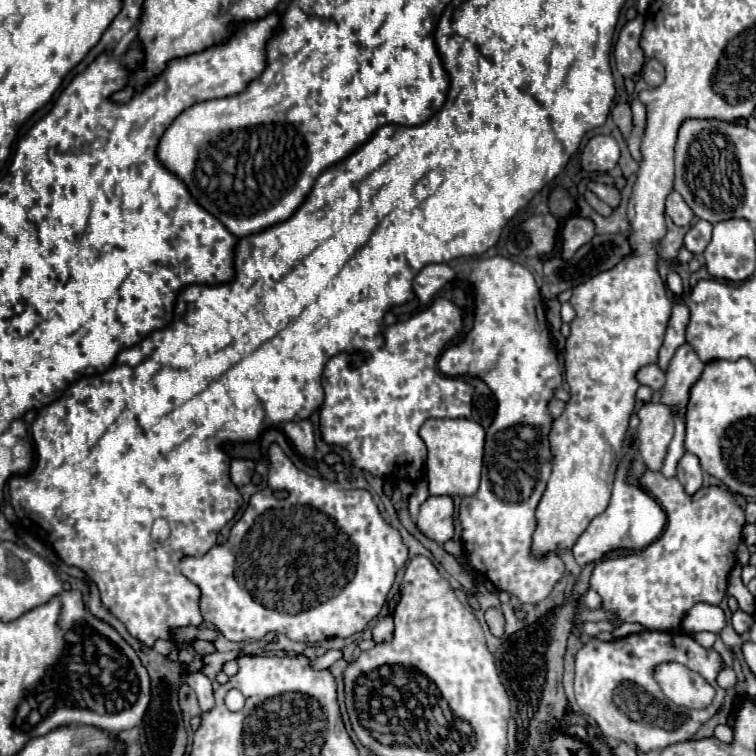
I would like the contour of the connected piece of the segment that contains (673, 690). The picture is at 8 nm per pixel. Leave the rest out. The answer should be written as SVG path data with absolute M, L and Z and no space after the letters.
M680 662L658 664L654 680L674 704L684 708L706 708L714 698L714 688Z

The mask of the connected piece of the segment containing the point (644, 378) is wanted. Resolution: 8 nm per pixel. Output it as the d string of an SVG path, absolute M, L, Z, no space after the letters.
M648 364L638 372L638 382L650 386L652 390L660 390L664 386L664 370L658 364Z

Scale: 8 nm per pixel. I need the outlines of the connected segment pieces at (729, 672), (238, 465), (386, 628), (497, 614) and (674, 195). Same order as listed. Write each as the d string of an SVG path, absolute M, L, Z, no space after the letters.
M724 664L724 670L717 676L718 685L724 689L733 688L736 684L737 677L735 671Z
M232 460L230 464L230 478L236 486L242 486L246 482L250 482L250 472L254 468L254 462L252 460Z
M384 616L376 622L376 626L372 628L372 640L378 642L390 642L394 634L394 624L392 624L392 616Z
M488 608L484 612L484 618L486 618L486 624L488 624L488 628L494 636L504 634L504 614L502 614L500 608Z
M674 190L666 198L666 216L670 216L676 226L690 226L692 218L694 218L694 212L684 202L684 198Z

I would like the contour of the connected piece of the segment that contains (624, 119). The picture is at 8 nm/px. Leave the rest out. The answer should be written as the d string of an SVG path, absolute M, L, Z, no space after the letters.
M618 104L614 110L612 110L612 118L616 122L616 126L620 128L620 132L624 136L630 134L632 130L632 112L630 112L630 106L628 104Z

